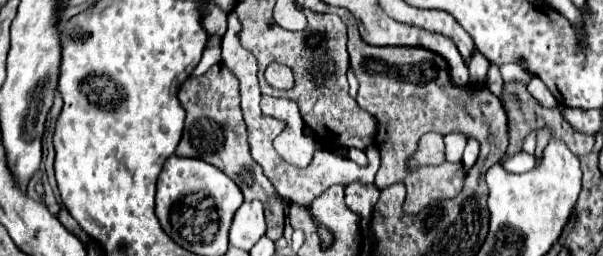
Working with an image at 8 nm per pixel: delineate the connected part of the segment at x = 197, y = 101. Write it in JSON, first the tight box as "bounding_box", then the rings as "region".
{"bounding_box":[176,64,284,240],"region":[[[214,64],[204,76],[188,78],[180,86],[178,98],[186,110],[186,126],[176,154],[198,158],[220,168],[228,178],[238,184],[244,194],[244,200],[262,200],[266,216],[266,236],[270,240],[278,240],[284,230],[284,208],[280,206],[280,202],[276,202],[278,194],[270,186],[270,180],[262,176],[260,166],[250,156],[250,148],[246,142],[246,126],[240,112],[236,78],[224,64]]]}

